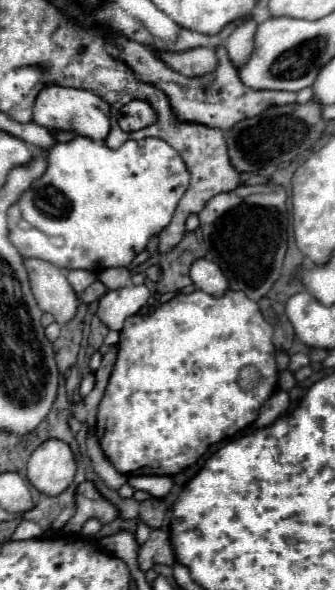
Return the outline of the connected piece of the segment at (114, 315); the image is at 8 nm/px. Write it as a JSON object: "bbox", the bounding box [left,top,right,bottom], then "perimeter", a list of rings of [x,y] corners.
{"bbox":[97,284,151,330],"perimeter":[[[145,284],[141,286],[127,286],[119,290],[109,290],[97,308],[97,316],[109,330],[121,330],[129,316],[135,316],[145,302],[149,300],[151,292]]]}

